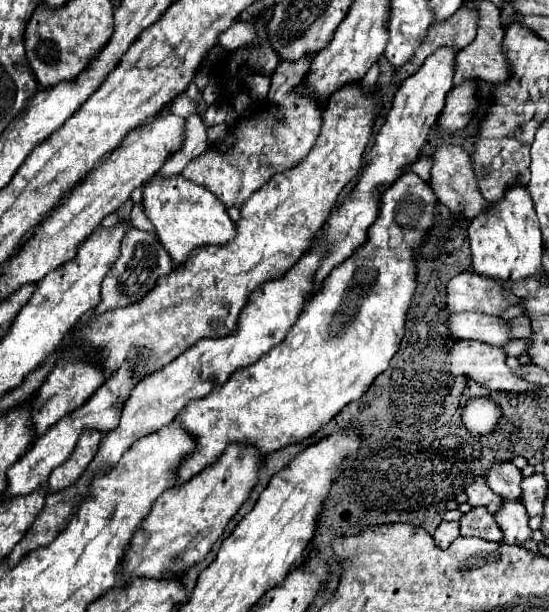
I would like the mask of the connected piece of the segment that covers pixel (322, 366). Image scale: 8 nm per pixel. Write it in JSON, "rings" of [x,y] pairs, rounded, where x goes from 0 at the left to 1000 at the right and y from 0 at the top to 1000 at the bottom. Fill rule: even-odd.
{"rings":[[[741,278],[709,310],[701,310],[690,356],[672,373],[668,395],[599,448],[577,484],[556,493],[523,552],[490,572],[490,578],[461,592],[461,598],[424,608],[406,631],[395,631],[373,650],[344,657],[322,683],[330,696],[352,709],[355,735],[326,758],[322,794],[392,758],[417,725],[454,725],[468,732],[475,745],[486,745],[526,725],[552,722],[607,686],[636,657],[654,654],[658,644],[672,637],[679,618],[705,601],[734,552],[738,516],[756,477],[756,408],[770,399],[770,382],[789,369],[792,333],[796,324],[785,304]]]}

